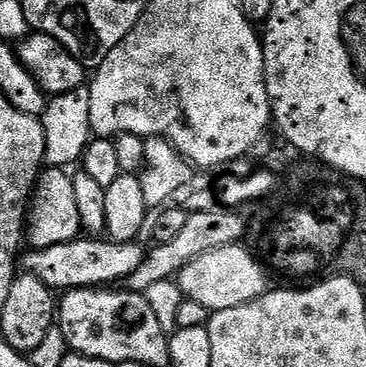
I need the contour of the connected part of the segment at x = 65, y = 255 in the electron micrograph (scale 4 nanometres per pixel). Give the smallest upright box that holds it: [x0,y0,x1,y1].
[21,236,145,292]

